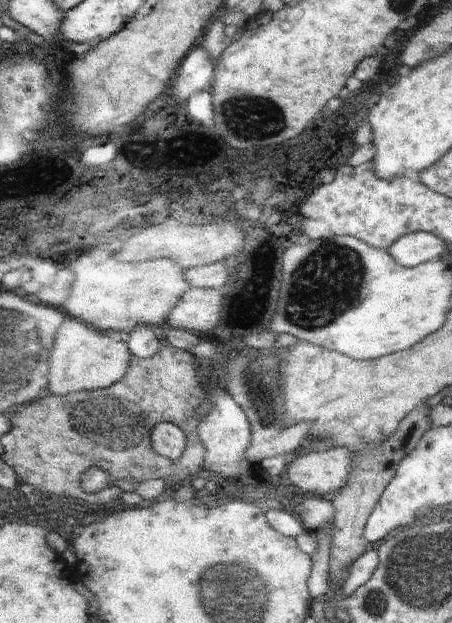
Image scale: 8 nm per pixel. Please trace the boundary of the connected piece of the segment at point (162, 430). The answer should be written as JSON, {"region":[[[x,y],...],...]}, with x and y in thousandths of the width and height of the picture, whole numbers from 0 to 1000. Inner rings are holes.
{"region":[[[356,676],[338,684],[334,693],[334,713],[343,726],[392,742],[405,729],[412,714],[407,693],[381,677]]]}

